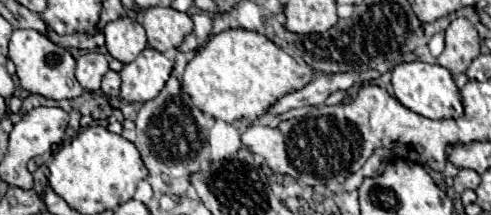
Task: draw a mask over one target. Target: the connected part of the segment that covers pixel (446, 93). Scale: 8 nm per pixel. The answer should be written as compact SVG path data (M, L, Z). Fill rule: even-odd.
M410 61L410 63L398 63L392 71L392 93L394 97L408 107L410 111L424 115L428 119L456 119L462 115L462 103L458 95L458 87L454 85L454 79L448 69L442 65L430 65L424 61Z

